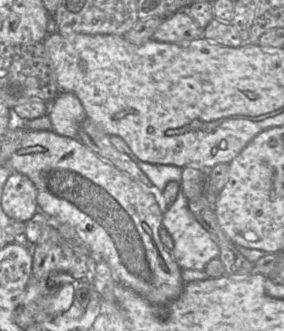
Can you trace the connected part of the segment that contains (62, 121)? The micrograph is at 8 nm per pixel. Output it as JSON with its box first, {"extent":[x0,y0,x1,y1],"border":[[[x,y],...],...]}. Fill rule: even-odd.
{"extent":[48,91,87,139],"border":[[[62,91],[50,103],[48,115],[52,123],[51,131],[72,139],[78,139],[79,126],[87,117],[78,97],[72,92]]]}

